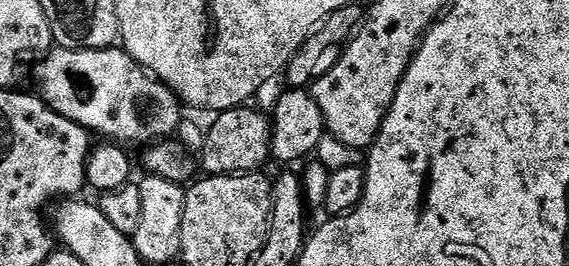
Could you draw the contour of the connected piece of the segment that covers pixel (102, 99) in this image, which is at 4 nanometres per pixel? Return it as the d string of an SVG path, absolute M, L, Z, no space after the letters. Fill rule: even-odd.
M55 47L40 61L43 62L35 69L38 96L53 111L65 115L65 119L73 119L73 123L83 125L96 134L104 133L107 136L104 138L128 146L147 147L170 138L178 130L179 122L184 120L185 109L177 94L140 67L122 48Z

